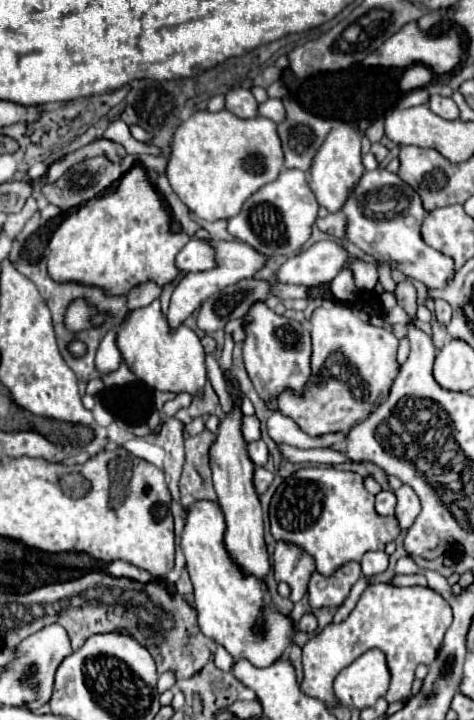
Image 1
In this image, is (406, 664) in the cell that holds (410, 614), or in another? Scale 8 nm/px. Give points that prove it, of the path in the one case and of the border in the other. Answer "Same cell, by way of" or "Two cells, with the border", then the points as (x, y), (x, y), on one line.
Same cell, by way of (416, 631), (403, 658)

